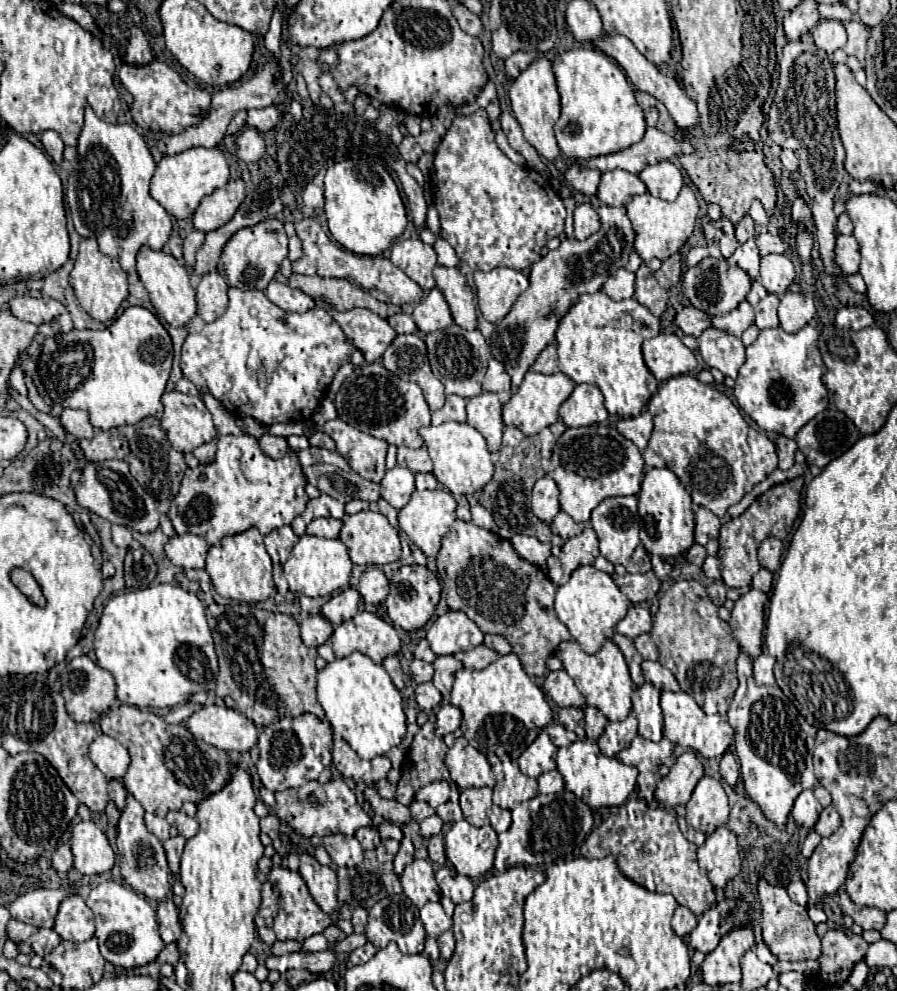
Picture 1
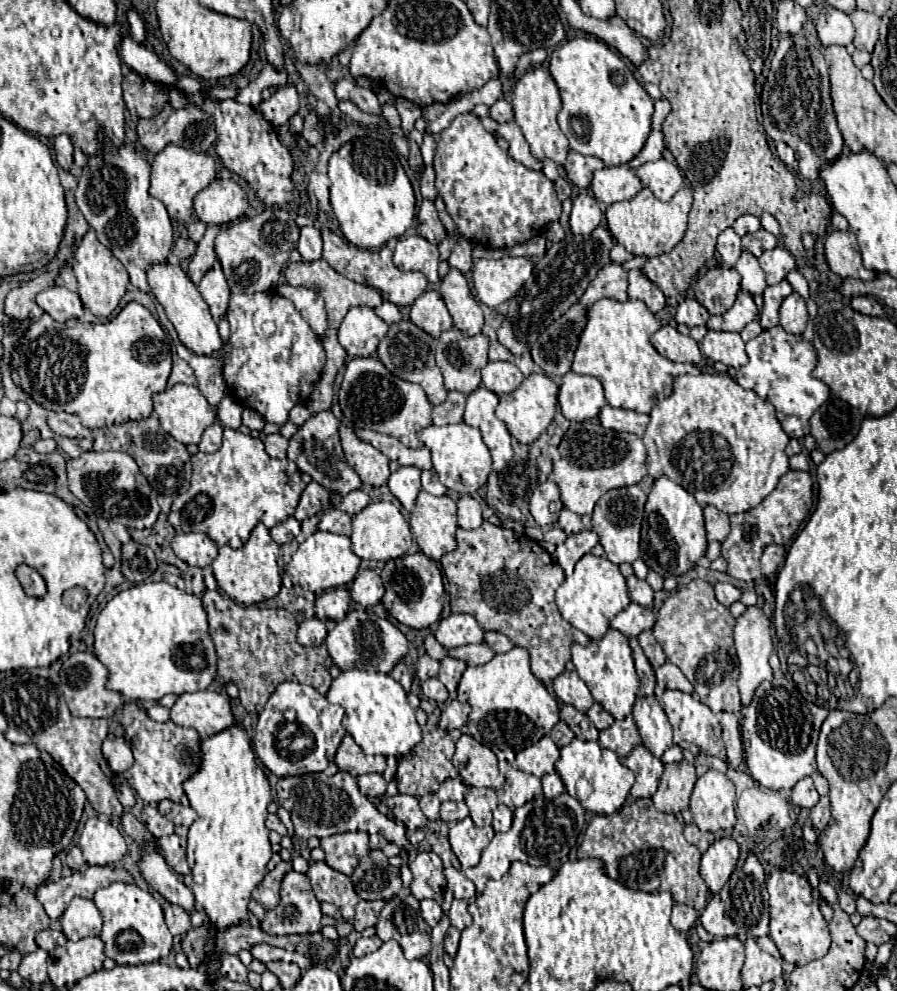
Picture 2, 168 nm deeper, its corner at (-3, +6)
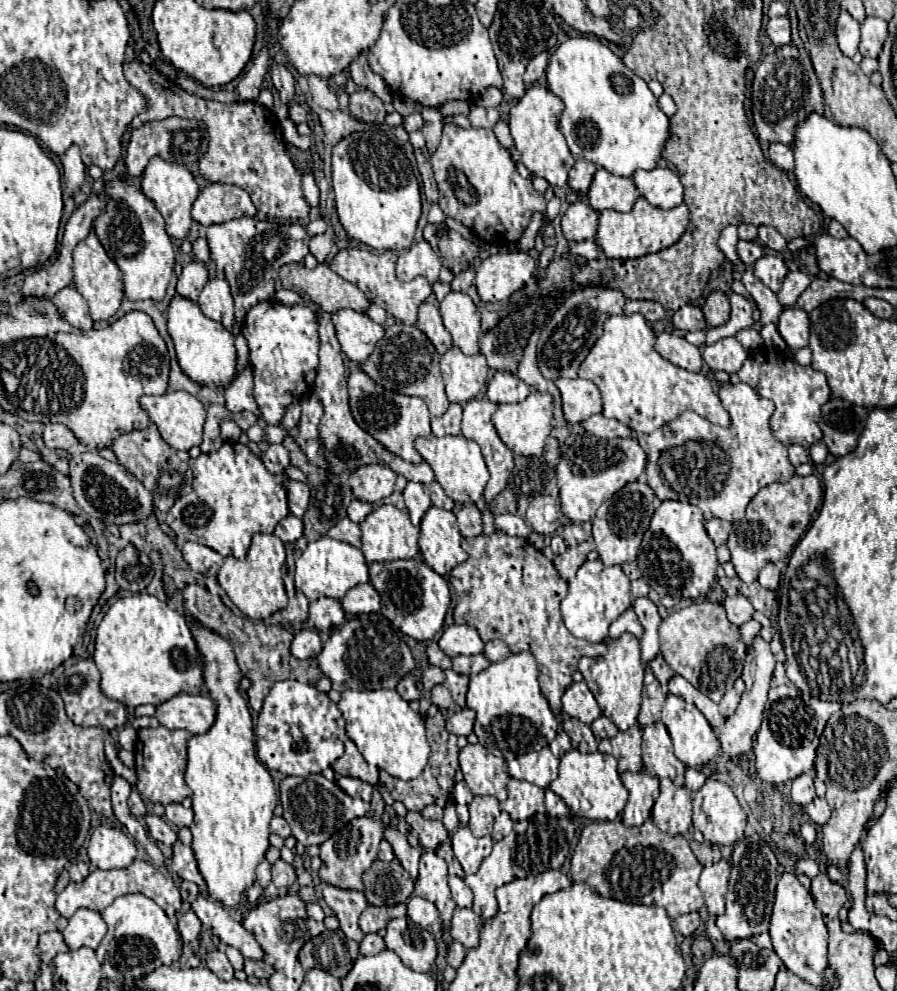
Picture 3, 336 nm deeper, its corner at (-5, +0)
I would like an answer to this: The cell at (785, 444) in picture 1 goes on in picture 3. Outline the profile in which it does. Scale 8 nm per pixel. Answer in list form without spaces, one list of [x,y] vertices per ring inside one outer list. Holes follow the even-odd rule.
[[[789,445],[789,461],[793,465],[801,465],[801,463],[809,463],[811,457],[809,457],[809,451],[801,445]]]

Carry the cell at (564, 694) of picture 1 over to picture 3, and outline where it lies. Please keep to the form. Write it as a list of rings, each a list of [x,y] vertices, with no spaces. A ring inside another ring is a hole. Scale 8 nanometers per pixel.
[[[585,681],[573,683],[565,695],[563,695],[563,711],[569,717],[575,717],[587,725],[591,725],[599,715],[601,715],[601,707],[597,705],[593,693],[589,691],[589,687],[585,685]]]

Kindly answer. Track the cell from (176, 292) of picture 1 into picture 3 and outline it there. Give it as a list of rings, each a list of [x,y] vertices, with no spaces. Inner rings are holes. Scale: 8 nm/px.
[[[175,295],[167,309],[167,327],[175,345],[175,355],[181,371],[201,387],[225,389],[237,379],[237,351],[233,335],[221,325],[207,319],[197,303]]]

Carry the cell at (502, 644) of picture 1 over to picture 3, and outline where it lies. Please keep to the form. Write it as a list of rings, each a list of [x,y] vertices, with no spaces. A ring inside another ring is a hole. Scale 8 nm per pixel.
[[[495,639],[495,641],[489,641],[489,643],[485,643],[483,655],[485,655],[489,661],[501,661],[501,659],[509,657],[509,655],[511,655],[511,651],[509,651],[509,647],[507,647],[503,641]]]

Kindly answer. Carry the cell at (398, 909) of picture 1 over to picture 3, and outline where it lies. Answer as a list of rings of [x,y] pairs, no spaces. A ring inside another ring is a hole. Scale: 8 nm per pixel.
[[[391,919],[385,933],[387,949],[395,951],[399,959],[413,971],[427,973],[435,965],[437,945],[429,931],[423,931],[411,919]]]

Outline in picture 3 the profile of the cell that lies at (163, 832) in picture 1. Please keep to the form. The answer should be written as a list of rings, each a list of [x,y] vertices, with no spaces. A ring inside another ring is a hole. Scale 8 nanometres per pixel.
[[[145,815],[145,825],[147,825],[147,833],[153,841],[157,843],[165,843],[165,845],[173,845],[177,841],[177,835],[171,831],[171,827],[157,815]]]

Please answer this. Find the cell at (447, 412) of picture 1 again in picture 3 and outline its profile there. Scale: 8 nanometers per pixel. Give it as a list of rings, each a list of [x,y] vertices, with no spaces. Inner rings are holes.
[[[453,403],[449,405],[449,409],[445,411],[443,417],[431,419],[431,429],[435,437],[443,437],[443,435],[459,435],[461,433],[461,405]]]

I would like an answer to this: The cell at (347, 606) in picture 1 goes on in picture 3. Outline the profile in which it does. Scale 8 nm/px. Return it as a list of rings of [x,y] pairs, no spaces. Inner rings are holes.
[[[317,599],[309,605],[309,621],[315,625],[317,631],[329,633],[331,629],[339,627],[345,619],[345,611],[337,599]]]

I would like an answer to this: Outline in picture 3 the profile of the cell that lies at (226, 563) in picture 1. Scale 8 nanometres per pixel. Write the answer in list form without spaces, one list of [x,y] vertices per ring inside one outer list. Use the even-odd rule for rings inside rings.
[[[257,533],[251,541],[247,557],[243,561],[227,557],[225,565],[219,569],[219,585],[225,589],[229,599],[251,619],[267,619],[275,611],[281,611],[287,605],[287,595],[281,579],[281,569],[285,565],[285,545],[275,535]]]

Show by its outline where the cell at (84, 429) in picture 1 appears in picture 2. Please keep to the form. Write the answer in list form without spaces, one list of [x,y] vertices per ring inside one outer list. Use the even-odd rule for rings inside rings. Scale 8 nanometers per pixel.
[[[49,411],[49,419],[47,419],[49,427],[57,433],[57,435],[63,435],[63,437],[69,437],[69,439],[79,439],[79,437],[91,437],[91,429],[83,427],[81,419],[73,413],[65,413],[65,411]]]

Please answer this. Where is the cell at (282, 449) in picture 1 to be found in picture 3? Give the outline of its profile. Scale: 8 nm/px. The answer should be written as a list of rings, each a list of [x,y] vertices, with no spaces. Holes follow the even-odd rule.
[[[269,445],[263,453],[263,465],[269,473],[283,473],[289,465],[289,451],[283,445]]]

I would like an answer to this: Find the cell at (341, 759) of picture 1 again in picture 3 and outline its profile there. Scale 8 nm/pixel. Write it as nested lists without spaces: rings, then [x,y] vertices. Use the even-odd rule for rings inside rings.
[[[351,739],[345,741],[345,753],[331,765],[337,775],[347,775],[347,777],[357,777],[365,783],[377,785],[379,783],[379,769],[367,765],[363,755],[357,751],[355,743]]]

